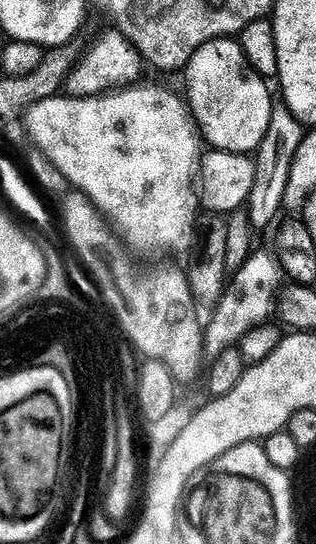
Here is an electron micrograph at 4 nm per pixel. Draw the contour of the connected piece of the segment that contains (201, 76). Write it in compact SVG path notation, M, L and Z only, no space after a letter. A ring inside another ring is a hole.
M237 38L217 39L208 41L208 45L200 45L196 53L192 53L192 61L184 68L186 75L186 95L188 110L201 132L210 142L209 146L215 151L231 151L237 155L250 155L257 152L264 141L265 135L272 127L270 118L274 115L274 103L270 100L267 80L254 72L253 67L246 60L246 54L241 42Z

